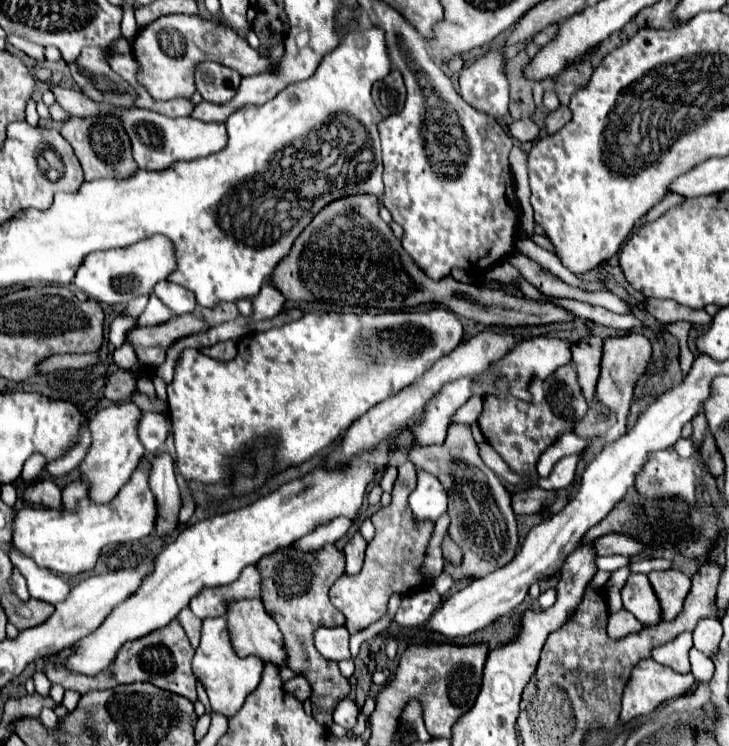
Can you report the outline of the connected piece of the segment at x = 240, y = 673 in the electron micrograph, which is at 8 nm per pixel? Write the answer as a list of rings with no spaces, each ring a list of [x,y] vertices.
[[[225,618],[203,620],[201,644],[197,646],[195,658],[193,658],[193,672],[203,682],[211,708],[225,716],[235,716],[241,710],[245,698],[257,688],[257,684],[261,680],[263,660],[259,660],[255,656],[247,656],[247,658],[237,656],[233,644],[231,644],[231,632],[229,632]]]

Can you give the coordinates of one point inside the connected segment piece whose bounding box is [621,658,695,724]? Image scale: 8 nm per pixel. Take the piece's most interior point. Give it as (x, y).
(651, 683)

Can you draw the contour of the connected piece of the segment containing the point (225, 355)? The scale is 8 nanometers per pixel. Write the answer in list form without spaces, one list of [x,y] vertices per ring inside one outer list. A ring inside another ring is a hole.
[[[233,340],[229,342],[219,342],[215,346],[209,346],[209,348],[201,348],[203,354],[211,356],[211,358],[217,358],[217,360],[231,360],[235,354],[237,354],[237,344]]]

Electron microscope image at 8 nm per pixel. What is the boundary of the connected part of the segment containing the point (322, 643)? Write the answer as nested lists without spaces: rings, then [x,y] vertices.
[[[339,626],[339,628],[319,628],[319,632],[315,632],[315,646],[329,660],[339,662],[343,658],[351,658],[349,632],[343,626]]]

